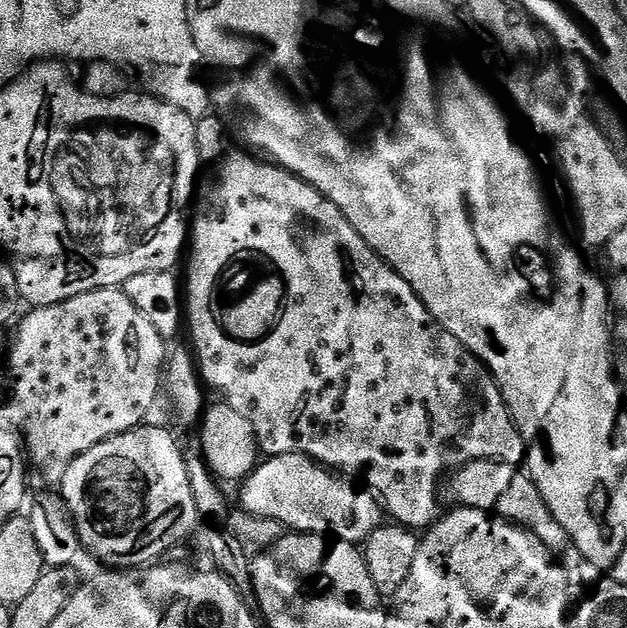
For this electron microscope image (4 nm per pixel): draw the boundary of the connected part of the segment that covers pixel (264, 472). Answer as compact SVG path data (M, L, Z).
M295 452L294 454L270 456L257 464L256 469L239 485L240 504L247 515L276 520L293 533L312 533L316 536L344 540L347 544L360 546L368 536L382 527L386 520L386 512L377 493L364 486L355 488L351 483L355 484L351 479L319 464L317 460L311 460L306 454Z

